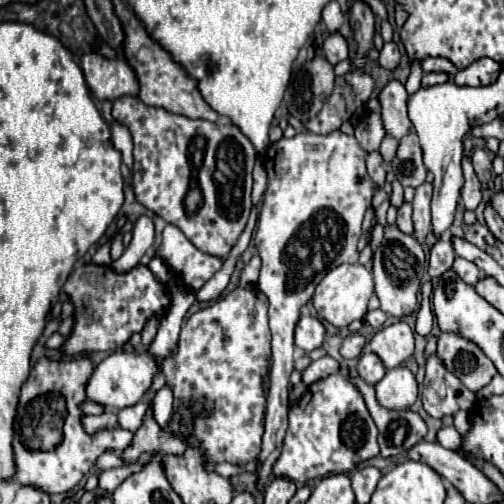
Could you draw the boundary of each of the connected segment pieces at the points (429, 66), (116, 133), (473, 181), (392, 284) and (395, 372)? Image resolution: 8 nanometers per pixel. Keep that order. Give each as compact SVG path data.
M427 57L421 61L421 67L425 73L445 73L449 77L455 77L455 73L459 71L449 59L445 57Z
M113 123L113 127L111 127L111 141L113 141L113 147L121 151L123 163L127 165L127 169L131 169L133 167L133 141L131 141L131 133L123 125Z
M467 157L463 159L463 177L465 177L465 187L463 187L461 199L465 203L465 209L475 211L483 199L483 185L479 183L479 179L471 167L471 161Z
M385 225L385 237L373 253L373 277L375 293L381 301L381 309L387 315L403 317L417 309L417 293L421 287L421 275L425 271L425 253L413 235L403 233L397 225Z
M395 367L385 373L385 377L375 385L377 401L385 409L409 409L419 395L419 385L415 375L407 367Z

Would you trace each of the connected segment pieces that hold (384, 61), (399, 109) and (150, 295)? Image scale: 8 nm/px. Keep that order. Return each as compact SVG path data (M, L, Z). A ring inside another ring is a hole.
M395 41L385 43L383 49L381 49L381 55L379 55L379 65L383 69L391 69L393 71L393 69L399 67L399 63L401 63L401 49L399 49L399 45Z
M389 81L381 91L381 117L385 131L401 141L411 131L411 119L407 117L407 97L403 83Z
M93 263L77 265L65 283L65 291L75 305L75 327L63 343L65 355L79 355L85 351L115 351L129 341L131 333L141 331L149 317L163 315L169 305L165 285L159 283L143 265L137 265L123 275L115 273L111 267L99 267Z

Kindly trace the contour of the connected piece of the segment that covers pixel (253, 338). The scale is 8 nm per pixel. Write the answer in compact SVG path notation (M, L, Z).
M237 287L227 297L215 301L211 307L191 315L181 327L181 339L175 355L169 355L163 361L163 373L167 385L175 395L175 409L179 403L191 405L195 397L209 397L215 401L215 411L207 419L195 421L195 439L205 455L215 463L237 463L243 465L259 455L261 437L263 437L263 411L265 411L265 393L261 387L263 375L269 369L271 355L271 333L267 323L267 297L259 289L241 289Z

